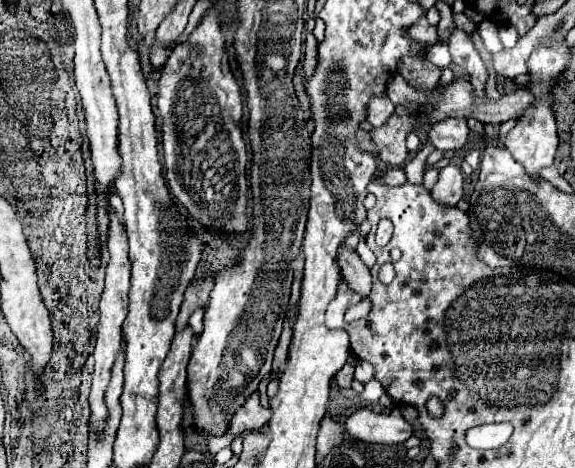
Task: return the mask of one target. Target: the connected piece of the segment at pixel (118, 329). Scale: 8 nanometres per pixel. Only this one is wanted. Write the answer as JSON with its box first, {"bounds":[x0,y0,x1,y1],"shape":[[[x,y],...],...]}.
{"bounds":[90,205,130,429],"shape":[[[108,205],[110,209],[110,229],[108,229],[108,241],[106,249],[110,253],[110,263],[106,267],[106,281],[104,281],[104,291],[100,299],[100,323],[98,323],[98,339],[94,347],[94,379],[92,379],[92,393],[90,393],[90,407],[92,407],[92,417],[90,417],[90,427],[102,429],[106,423],[108,409],[104,405],[104,391],[110,383],[110,369],[114,363],[116,353],[120,351],[120,335],[122,335],[122,323],[128,315],[128,289],[130,289],[130,263],[128,263],[128,239],[124,233],[124,225],[120,223],[116,211]]]}

